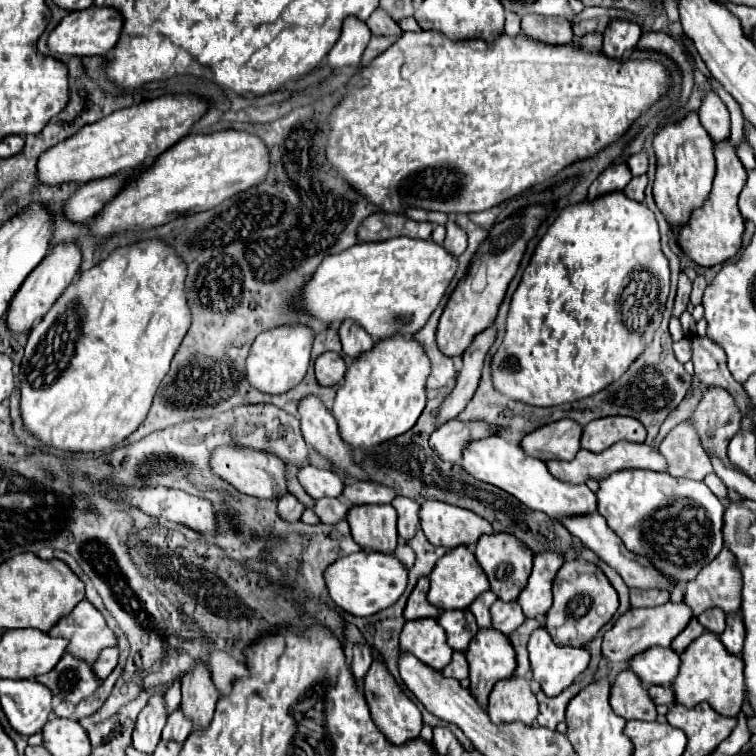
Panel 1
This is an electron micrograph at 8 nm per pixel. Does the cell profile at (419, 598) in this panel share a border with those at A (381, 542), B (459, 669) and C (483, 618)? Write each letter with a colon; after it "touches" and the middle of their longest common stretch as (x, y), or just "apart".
A: apart
B: apart
C: apart

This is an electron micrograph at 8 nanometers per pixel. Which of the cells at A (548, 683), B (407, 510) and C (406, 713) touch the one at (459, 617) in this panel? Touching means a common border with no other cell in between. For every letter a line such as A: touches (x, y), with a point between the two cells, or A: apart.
A: apart
B: apart
C: apart

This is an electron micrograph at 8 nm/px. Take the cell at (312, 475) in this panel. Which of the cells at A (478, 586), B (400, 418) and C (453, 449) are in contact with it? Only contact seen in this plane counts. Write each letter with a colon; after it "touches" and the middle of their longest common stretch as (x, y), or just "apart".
A: apart
B: apart
C: apart

